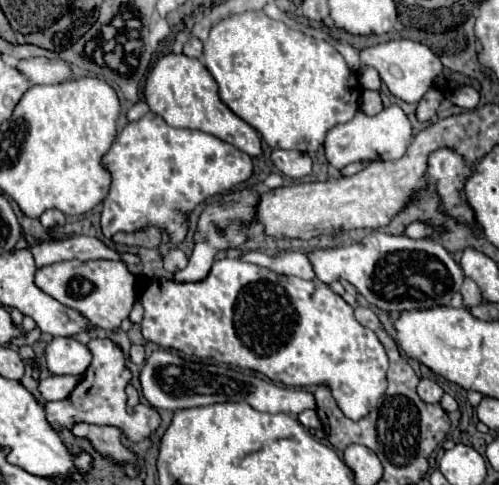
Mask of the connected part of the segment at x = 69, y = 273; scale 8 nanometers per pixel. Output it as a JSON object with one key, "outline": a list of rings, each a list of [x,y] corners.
{"outline":[[[89,260],[89,262],[55,262],[51,266],[43,266],[35,274],[35,284],[55,300],[65,306],[79,310],[83,316],[91,320],[97,328],[119,328],[121,320],[125,320],[137,300],[137,276],[129,272],[123,262],[113,260]]]}

